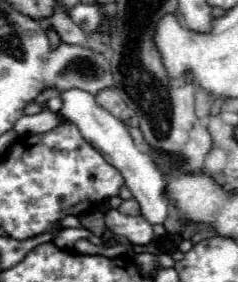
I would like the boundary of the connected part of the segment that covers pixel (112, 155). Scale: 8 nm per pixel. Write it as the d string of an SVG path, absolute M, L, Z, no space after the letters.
M79 88L63 90L61 102L63 102L63 106L57 112L57 116L75 124L79 128L79 132L83 134L83 138L93 148L97 148L111 166L115 166L121 172L121 176L125 178L125 186L131 190L133 198L139 202L141 216L153 226L163 224L167 218L167 210L169 210L169 200L165 198L165 178L163 178L161 170L157 168L157 164L153 162L153 158L135 146L135 142L133 142L131 134L127 132L127 128L123 126L123 122L117 120L113 114L109 114L103 106L99 106L91 92L85 92Z

